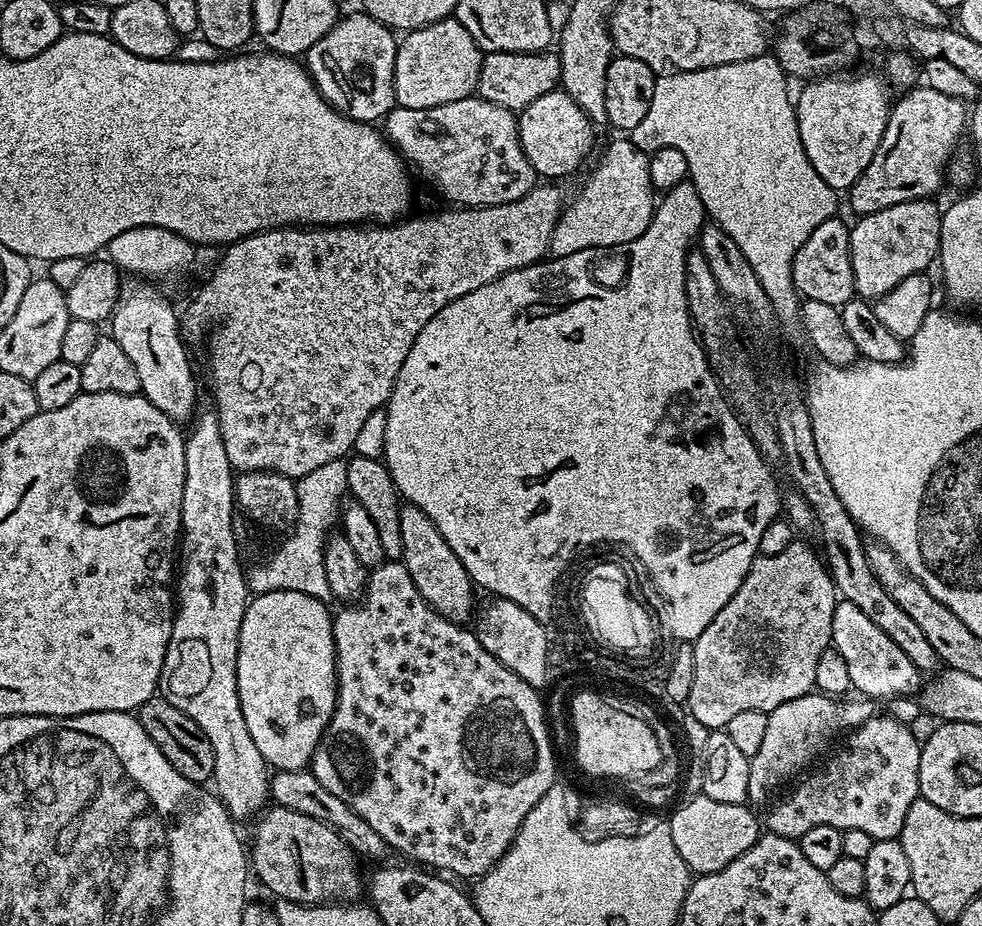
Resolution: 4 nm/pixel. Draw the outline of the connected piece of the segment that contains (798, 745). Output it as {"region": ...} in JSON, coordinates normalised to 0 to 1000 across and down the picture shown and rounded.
{"region":[[[828,745],[817,754],[804,754],[804,758],[796,758],[796,762],[792,762],[787,769],[782,770],[780,793],[776,796],[776,806],[773,808],[772,814],[764,817],[763,869],[771,870],[770,868],[778,867],[781,869],[791,859],[789,855],[805,838],[814,839],[820,833],[818,829],[826,821],[834,822],[844,811],[843,802],[850,795],[858,796],[869,786],[878,784],[878,780],[882,780],[890,772],[890,765],[888,765],[890,760],[887,755],[868,755],[841,752],[838,747]]]}

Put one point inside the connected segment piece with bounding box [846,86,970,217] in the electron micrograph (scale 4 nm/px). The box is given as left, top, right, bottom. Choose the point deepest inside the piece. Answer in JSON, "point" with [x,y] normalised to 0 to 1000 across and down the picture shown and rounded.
{"point":[940,138]}

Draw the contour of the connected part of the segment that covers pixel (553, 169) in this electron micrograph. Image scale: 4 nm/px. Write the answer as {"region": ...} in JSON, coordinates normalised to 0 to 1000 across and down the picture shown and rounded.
{"region":[[[572,97],[544,106],[527,123],[530,157],[547,191],[578,190],[603,164],[605,135],[599,124]]]}

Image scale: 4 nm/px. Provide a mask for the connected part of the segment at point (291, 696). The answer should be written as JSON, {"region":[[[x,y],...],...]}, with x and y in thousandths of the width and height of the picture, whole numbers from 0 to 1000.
{"region":[[[279,637],[278,639],[266,639],[258,643],[253,650],[253,657],[248,660],[246,667],[246,680],[244,681],[244,697],[242,698],[242,715],[240,716],[240,731],[242,732],[242,754],[246,762],[246,771],[251,775],[251,784],[255,788],[255,797],[259,797],[259,806],[263,806],[263,810],[267,810],[267,819],[278,830],[290,834],[291,832],[303,832],[304,829],[313,830],[318,824],[318,815],[324,806],[324,801],[328,797],[328,793],[334,789],[334,781],[340,771],[340,762],[342,761],[342,694],[340,693],[340,680],[338,679],[339,662],[334,661],[335,653],[331,649],[324,646],[316,646],[316,641],[303,641],[303,637]]]}

